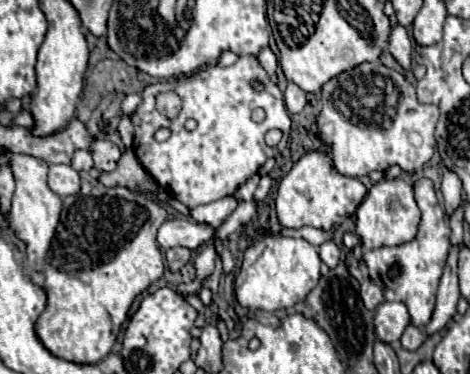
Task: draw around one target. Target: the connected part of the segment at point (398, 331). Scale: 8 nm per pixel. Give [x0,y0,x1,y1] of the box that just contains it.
[374,301,410,343]

